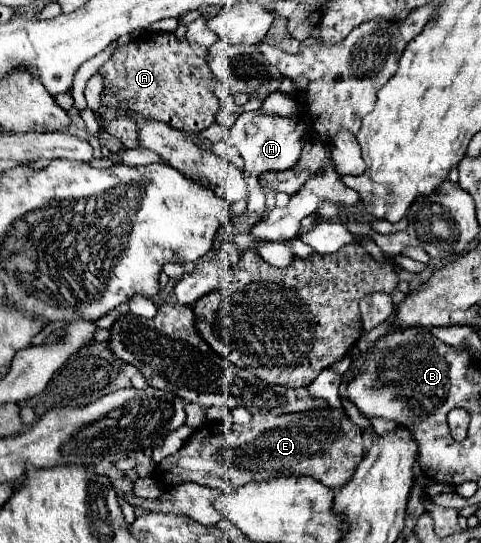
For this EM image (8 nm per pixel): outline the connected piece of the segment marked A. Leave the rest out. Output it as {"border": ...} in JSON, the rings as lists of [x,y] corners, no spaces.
{"border":[[[144,33],[132,43],[118,47],[100,73],[104,75],[104,89],[118,89],[116,97],[102,97],[102,103],[106,107],[118,107],[120,113],[112,123],[102,123],[102,127],[120,139],[128,149],[138,147],[138,137],[136,123],[124,115],[124,105],[188,133],[198,133],[210,127],[216,121],[220,99],[210,89],[214,75],[206,65],[206,53],[206,47],[178,41],[174,33]]]}

